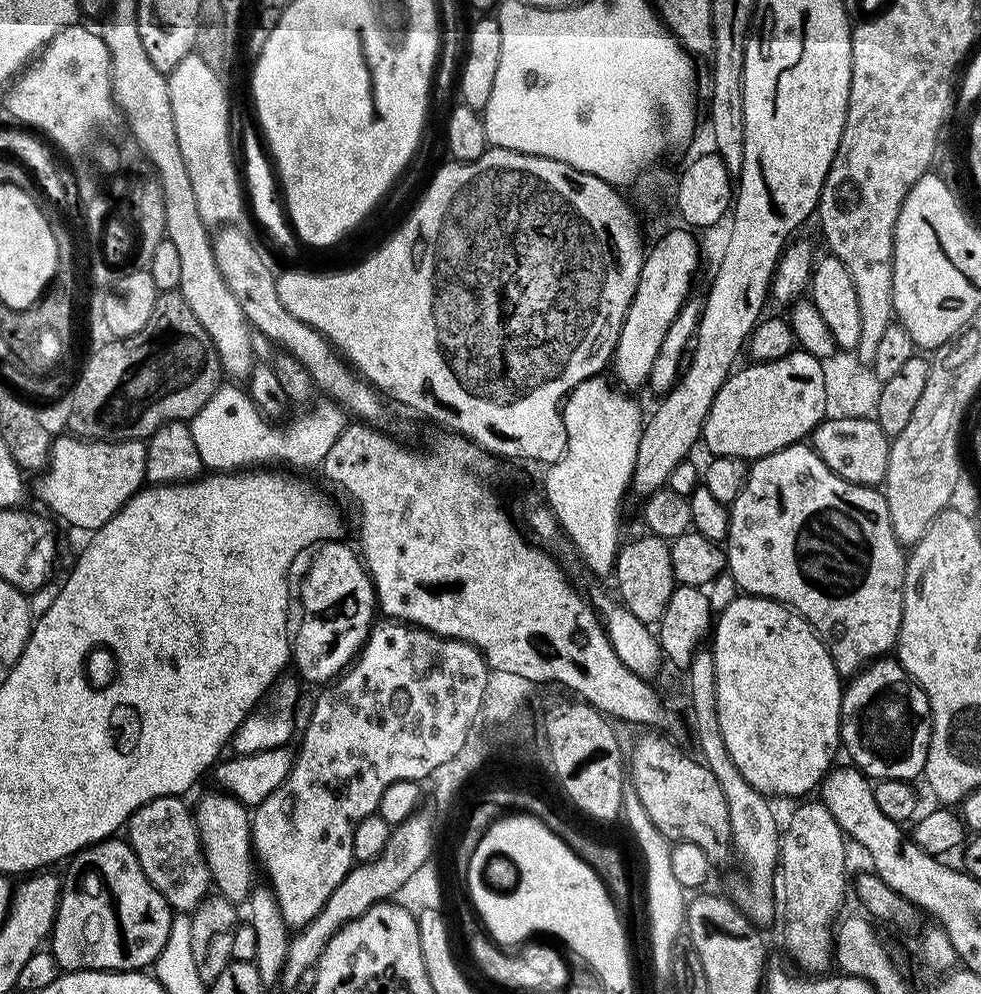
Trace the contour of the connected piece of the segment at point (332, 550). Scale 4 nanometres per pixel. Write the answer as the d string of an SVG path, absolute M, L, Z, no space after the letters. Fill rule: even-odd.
M327 542L322 544L319 547L318 553L311 566L310 570L306 576L306 584L304 586L305 594L310 596L310 603L308 603L308 609L316 614L326 614L326 602L348 602L348 604L340 604L340 606L336 606L334 608L334 604L330 606L334 612L338 610L338 608L352 608L348 614L352 616L352 618L348 618L348 622L346 622L346 618L342 618L342 622L340 622L340 616L342 614L338 614L338 624L326 624L326 622L320 622L320 620L314 619L314 626L308 625L307 622L303 621L300 626L300 631L295 631L294 639L292 642L292 664L293 667L297 668L299 674L308 682L318 682L317 684L324 684L332 679L335 679L350 663L355 659L355 656L359 653L359 651L363 648L363 644L368 639L368 634L371 631L371 628L366 625L366 620L369 618L364 618L362 620L362 624L358 624L356 626L356 602L358 602L358 606L360 604L364 604L366 602L366 608L368 610L377 611L378 605L376 602L376 590L375 585L371 580L371 576L367 573L367 569L364 567L363 563L360 563L359 555L357 551L352 547L352 549L347 544L339 544L337 542ZM326 630L342 630L340 634L340 638L332 638L332 636L326 636L328 632Z

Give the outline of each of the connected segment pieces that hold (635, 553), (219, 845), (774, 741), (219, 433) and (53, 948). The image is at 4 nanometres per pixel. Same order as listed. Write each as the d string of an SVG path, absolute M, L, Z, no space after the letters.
M645 534L637 540L625 543L616 556L614 581L620 591L619 603L625 604L643 624L649 626L659 625L662 614L666 610L666 602L670 602L672 591L678 585L674 578L674 570L670 566L669 541L661 536Z
M221 791L208 792L194 804L196 833L200 835L200 849L208 863L212 883L219 895L227 898L231 904L243 905L249 899L254 885L254 849L252 847L252 822L250 812L235 797Z
M747 594L737 595L736 600L719 613L711 640L718 726L734 766L745 781L765 797L807 797L804 795L819 782L820 775L831 766L836 748L838 752L841 747L842 678L828 648L820 641L820 635L812 629L812 625L788 605Z
M228 387L232 388L217 388L206 406L202 406L202 410L198 410L198 414L190 421L194 446L198 446L198 454L205 469L213 473L248 470L253 466L276 466L279 460L285 460L292 468L323 465L326 454L330 454L330 446L334 446L346 427L343 408L331 402L320 402L324 404L317 403L308 410L313 412L298 417L289 428L279 432L275 423L265 420L243 387Z
M109 838L91 844L71 857L66 867L59 908L48 942L49 951L61 971L131 972L155 965L158 954L162 954L162 946L166 946L166 938L170 938L174 909L158 890L154 890L127 839Z

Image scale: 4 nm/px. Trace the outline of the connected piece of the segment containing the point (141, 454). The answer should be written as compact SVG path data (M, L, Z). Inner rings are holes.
M71 434L57 435L52 441L48 455L48 466L39 473L36 492L40 500L52 512L57 512L68 524L76 528L95 530L102 527L122 505L145 487L144 471L146 470L146 444L143 440L82 440Z

